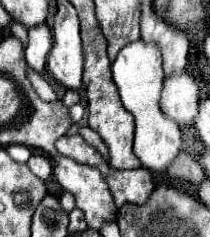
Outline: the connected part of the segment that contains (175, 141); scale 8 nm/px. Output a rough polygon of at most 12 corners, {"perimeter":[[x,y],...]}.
{"perimeter":[[143,40],[111,64],[121,102],[135,118],[133,154],[167,172],[181,132],[159,110],[161,52]]}

